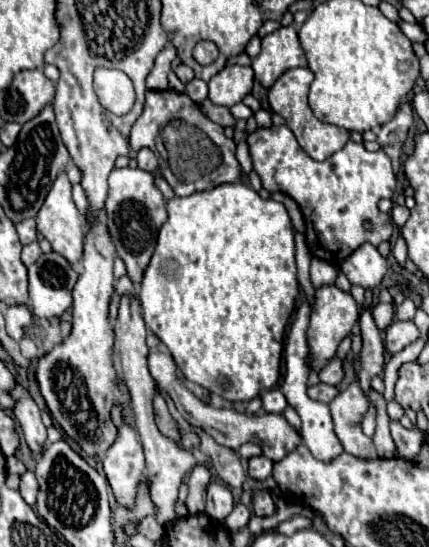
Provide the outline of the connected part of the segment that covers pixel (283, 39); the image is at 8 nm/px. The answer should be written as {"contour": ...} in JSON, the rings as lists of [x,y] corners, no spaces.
{"contour":[[[292,26],[280,28],[264,36],[262,50],[252,60],[254,74],[264,88],[270,88],[280,74],[298,66],[306,66],[306,56],[300,48],[298,34]]]}

